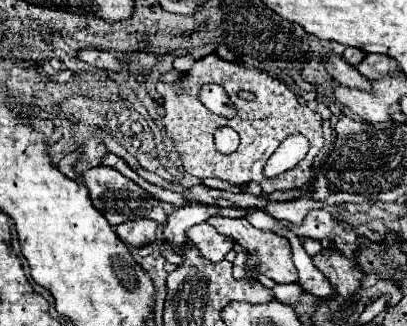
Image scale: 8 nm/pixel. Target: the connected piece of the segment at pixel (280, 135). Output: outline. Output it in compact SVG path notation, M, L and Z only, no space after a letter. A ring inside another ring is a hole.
M216 52L208 54L206 58L200 58L184 80L184 90L176 92L172 84L158 82L156 90L164 96L164 128L166 134L174 140L176 150L182 156L182 166L188 174L198 178L220 178L234 186L246 186L250 182L256 182L262 186L264 194L270 194L274 190L290 190L290 188L304 188L304 182L308 182L310 166L314 156L324 146L324 134L322 134L322 118L318 112L310 110L308 106L298 104L296 94L278 78L272 78L270 74L262 70L250 70L244 66L238 66L236 62L228 62L220 58ZM202 84L220 84L228 96L232 98L236 106L236 116L232 120L220 118L206 110L202 102L198 100L198 92ZM240 90L250 90L256 98L254 100L242 100L238 96ZM230 126L240 134L240 146L232 154L220 154L214 146L214 132L216 128ZM290 134L302 134L310 142L310 150L298 166L286 170L280 176L268 178L264 176L264 164L272 156L272 152L278 148L278 144L288 138Z

